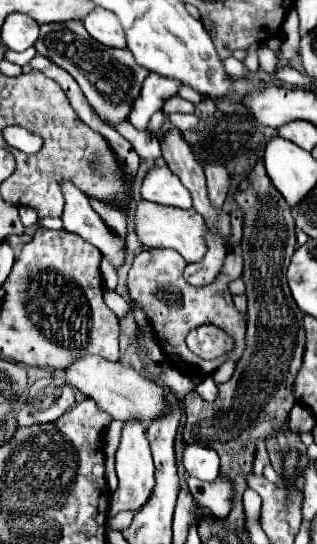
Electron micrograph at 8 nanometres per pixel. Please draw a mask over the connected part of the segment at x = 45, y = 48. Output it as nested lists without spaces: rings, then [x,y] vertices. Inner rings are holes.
[[[82,21],[42,25],[40,37],[34,47],[40,55],[48,57],[52,63],[66,69],[76,79],[88,103],[102,119],[114,125],[128,121],[128,113],[132,111],[132,101],[140,95],[140,87],[150,73],[142,65],[136,65],[130,49],[114,49],[100,45],[92,37],[88,37],[88,31],[84,29]]]

